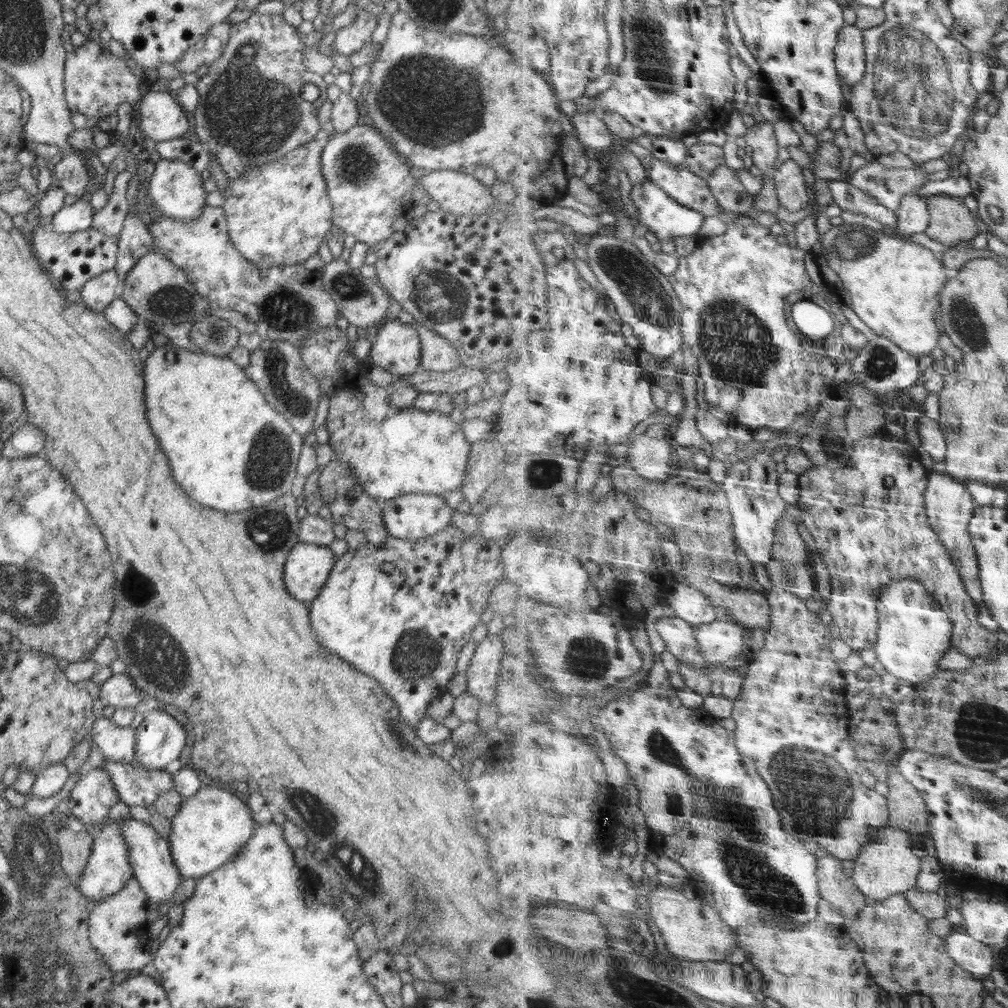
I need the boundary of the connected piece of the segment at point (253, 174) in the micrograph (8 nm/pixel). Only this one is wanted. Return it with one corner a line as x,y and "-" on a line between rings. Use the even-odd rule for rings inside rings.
312,140
307,145
288,152
281,159
260,168
248,169
241,177
230,180
228,189
220,190
224,195
224,204
221,208
226,213
228,238
236,250
258,268
263,270
280,265
292,266
304,263
310,256
318,253
320,244
324,242
324,236
330,232
334,212
327,193
326,181
322,176
323,147
323,143

